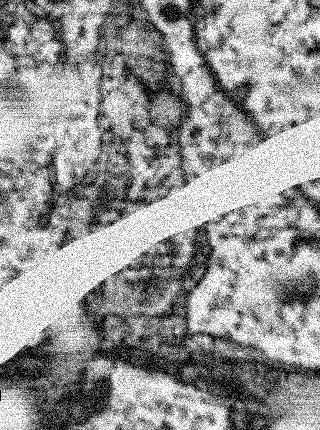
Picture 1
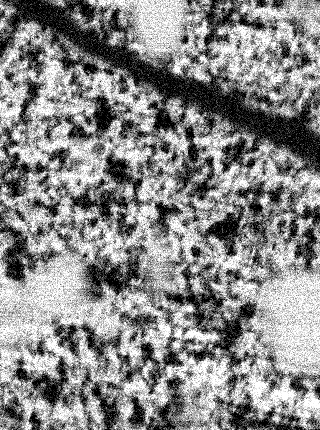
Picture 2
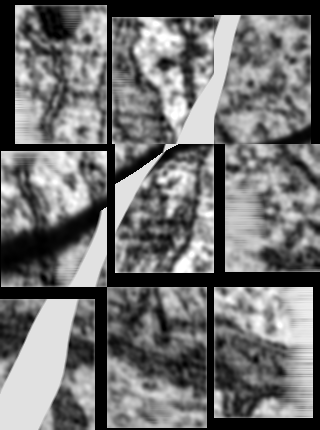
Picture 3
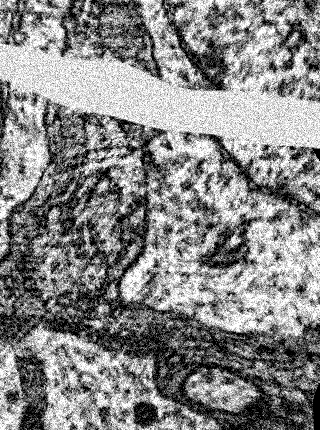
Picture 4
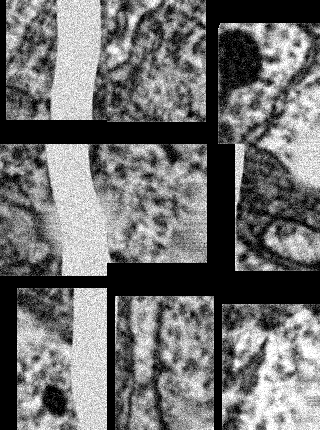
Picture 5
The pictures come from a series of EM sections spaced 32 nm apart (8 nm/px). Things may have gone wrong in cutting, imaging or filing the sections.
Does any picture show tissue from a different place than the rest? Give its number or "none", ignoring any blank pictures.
2

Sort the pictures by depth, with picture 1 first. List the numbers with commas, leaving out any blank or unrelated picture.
1, 3, 4, 5

